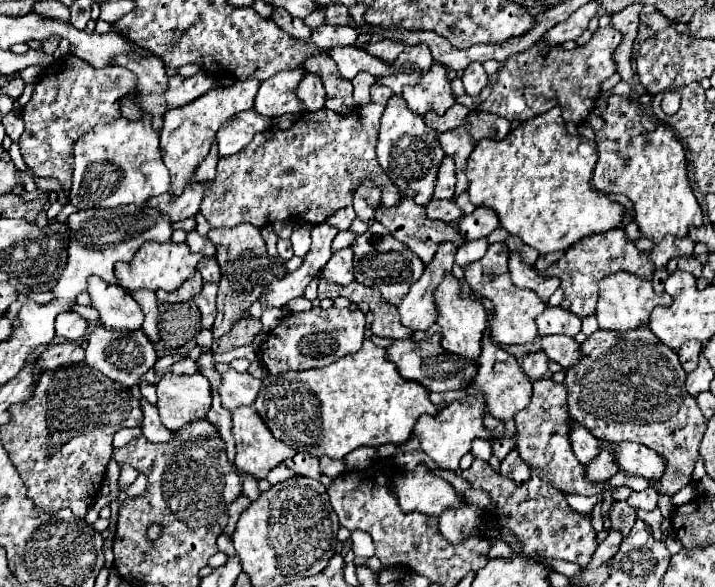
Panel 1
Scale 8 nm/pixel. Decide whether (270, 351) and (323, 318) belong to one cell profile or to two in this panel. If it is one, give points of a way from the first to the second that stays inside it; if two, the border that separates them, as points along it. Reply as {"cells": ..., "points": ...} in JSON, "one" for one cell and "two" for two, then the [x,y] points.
{"cells":"one","points":[[281,353],[290,341]]}

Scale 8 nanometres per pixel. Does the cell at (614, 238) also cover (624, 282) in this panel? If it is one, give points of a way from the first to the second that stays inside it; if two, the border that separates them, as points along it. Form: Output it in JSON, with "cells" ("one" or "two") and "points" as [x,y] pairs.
{"cells":"two","points":[[594,313],[598,301],[599,283],[609,275],[617,271],[628,271],[629,273],[639,275],[639,277],[652,279]]}

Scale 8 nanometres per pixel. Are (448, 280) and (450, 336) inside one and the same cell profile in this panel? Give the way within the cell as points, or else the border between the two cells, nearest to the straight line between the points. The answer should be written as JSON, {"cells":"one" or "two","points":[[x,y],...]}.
{"cells":"one","points":[[460,331]]}

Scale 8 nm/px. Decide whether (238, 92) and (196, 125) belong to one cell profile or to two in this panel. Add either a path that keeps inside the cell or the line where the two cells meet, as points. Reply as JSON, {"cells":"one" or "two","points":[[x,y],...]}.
{"cells":"one","points":[[228,103],[197,128]]}

